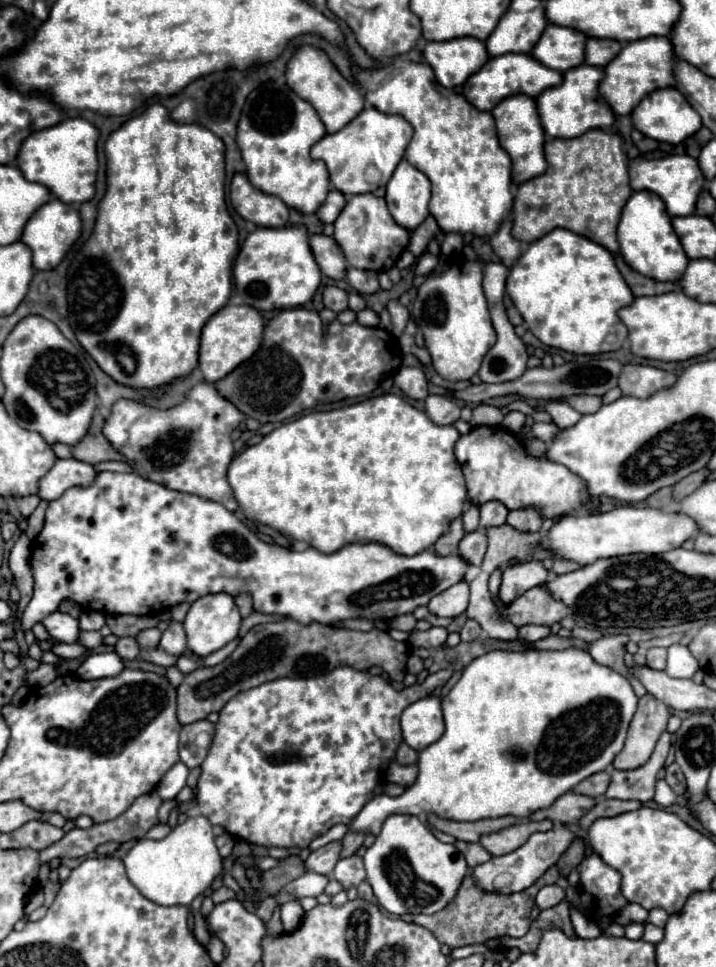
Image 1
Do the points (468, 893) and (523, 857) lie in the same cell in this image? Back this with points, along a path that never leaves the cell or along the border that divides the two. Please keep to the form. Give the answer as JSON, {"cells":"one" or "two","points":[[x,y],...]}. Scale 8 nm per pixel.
{"cells":"two","points":[[469,874],[473,878],[474,884],[486,892],[512,895],[513,893],[525,891]]}

